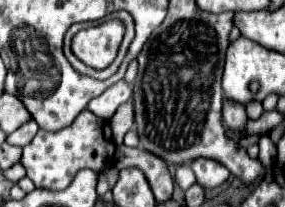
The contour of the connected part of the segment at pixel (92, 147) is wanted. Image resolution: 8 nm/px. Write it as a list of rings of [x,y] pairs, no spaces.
[[[83,109],[73,125],[49,133],[39,129],[35,139],[23,147],[23,157],[21,163],[27,169],[27,177],[35,183],[37,189],[49,189],[49,191],[63,191],[69,187],[73,177],[77,175],[79,169],[93,169],[93,171],[103,171],[113,163],[115,155],[115,143],[111,135],[111,125],[109,121],[103,121]]]

